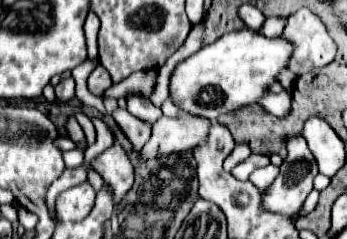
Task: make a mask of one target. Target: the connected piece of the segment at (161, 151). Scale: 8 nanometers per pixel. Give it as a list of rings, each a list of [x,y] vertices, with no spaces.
[[[179,114],[179,118],[161,116],[151,126],[151,138],[141,148],[141,160],[153,160],[159,156],[179,154],[199,146],[207,138],[209,120],[193,118],[191,114]]]

